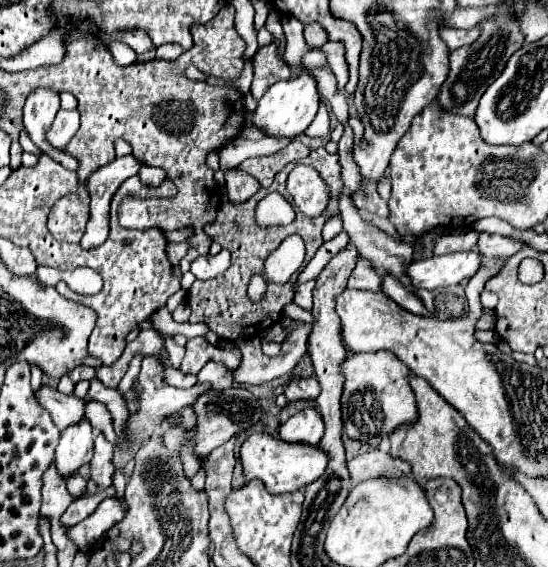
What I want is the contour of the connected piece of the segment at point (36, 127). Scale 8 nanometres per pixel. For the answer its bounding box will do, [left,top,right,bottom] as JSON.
[23,89,79,171]

